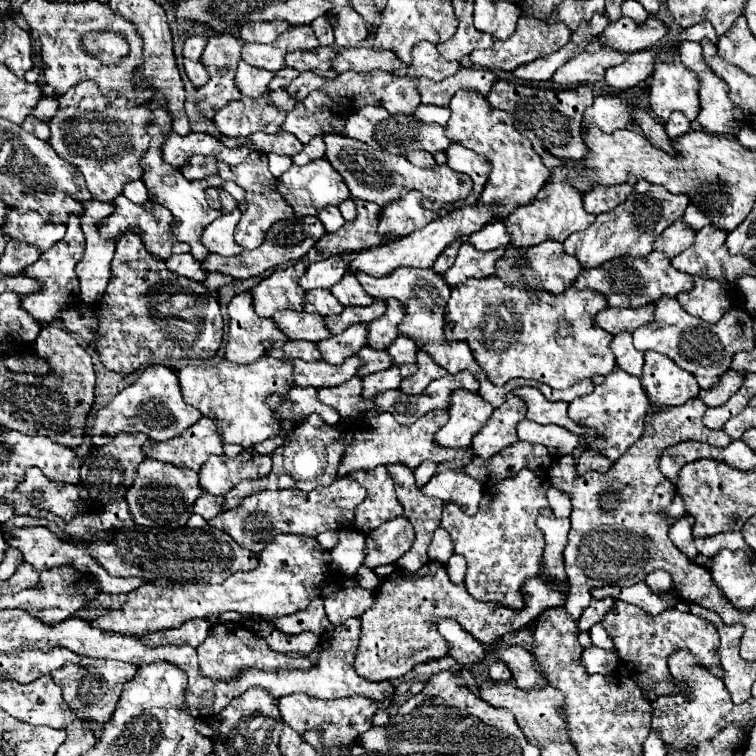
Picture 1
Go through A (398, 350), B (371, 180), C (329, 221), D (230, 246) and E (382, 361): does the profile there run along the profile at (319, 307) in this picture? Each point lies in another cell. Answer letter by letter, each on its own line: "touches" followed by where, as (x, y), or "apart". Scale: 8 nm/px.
A: apart
B: apart
C: apart
D: apart
E: apart

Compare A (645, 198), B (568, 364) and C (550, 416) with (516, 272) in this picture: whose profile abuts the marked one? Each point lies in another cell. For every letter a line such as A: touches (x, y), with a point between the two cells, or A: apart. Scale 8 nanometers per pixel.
A: touches (571, 255)
B: touches (527, 288)
C: apart

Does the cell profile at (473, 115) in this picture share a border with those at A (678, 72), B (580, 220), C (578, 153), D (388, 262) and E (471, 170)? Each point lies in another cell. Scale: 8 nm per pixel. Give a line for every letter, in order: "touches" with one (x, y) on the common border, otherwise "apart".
A: apart
B: touches (533, 199)
C: touches (513, 125)
D: touches (486, 206)
E: touches (483, 158)

